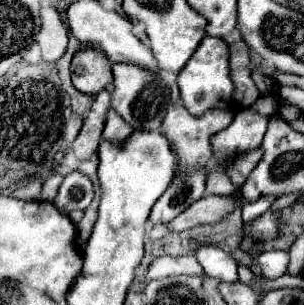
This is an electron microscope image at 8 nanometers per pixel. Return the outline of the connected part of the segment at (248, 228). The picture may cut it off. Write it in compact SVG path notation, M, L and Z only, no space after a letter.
M267 211L267 213L263 213L253 225L245 225L243 227L243 235L245 237L253 237L255 241L257 239L275 239L275 235L279 233L277 231L277 221L275 221L275 217L277 217L277 213L279 211Z

